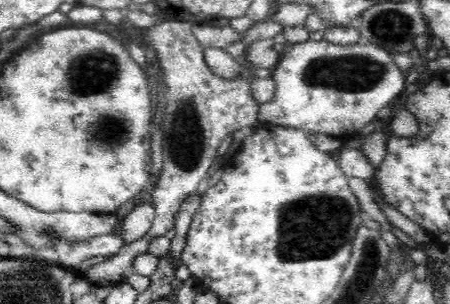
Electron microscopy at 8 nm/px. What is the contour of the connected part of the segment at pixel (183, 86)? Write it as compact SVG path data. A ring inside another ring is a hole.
M169 20L165 23L157 23L149 28L147 34L143 36L141 44L146 50L151 50L157 55L157 64L163 69L165 75L165 112L162 120L162 174L157 186L152 194L152 205L155 209L155 218L147 234L141 236L139 240L124 244L123 248L114 255L111 255L104 262L91 266L87 269L83 278L87 280L91 287L107 287L125 282L125 272L132 267L133 259L140 254L148 252L150 240L153 237L163 236L165 232L175 229L177 213L181 204L187 200L187 196L197 192L200 182L205 178L207 171L211 168L215 160L219 145L227 134L232 134L235 130L257 124L260 106L252 97L250 89L251 75L242 72L239 77L233 79L223 79L216 76L206 64L204 47L195 39L192 22L187 20Z

